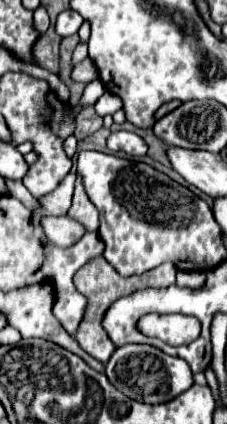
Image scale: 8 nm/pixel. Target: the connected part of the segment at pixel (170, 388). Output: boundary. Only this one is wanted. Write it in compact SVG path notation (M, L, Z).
M123 345L115 349L111 359L105 365L105 373L109 375L111 383L117 385L129 399L141 403L165 403L183 393L193 385L193 373L183 359L171 357L157 347L151 345Z

